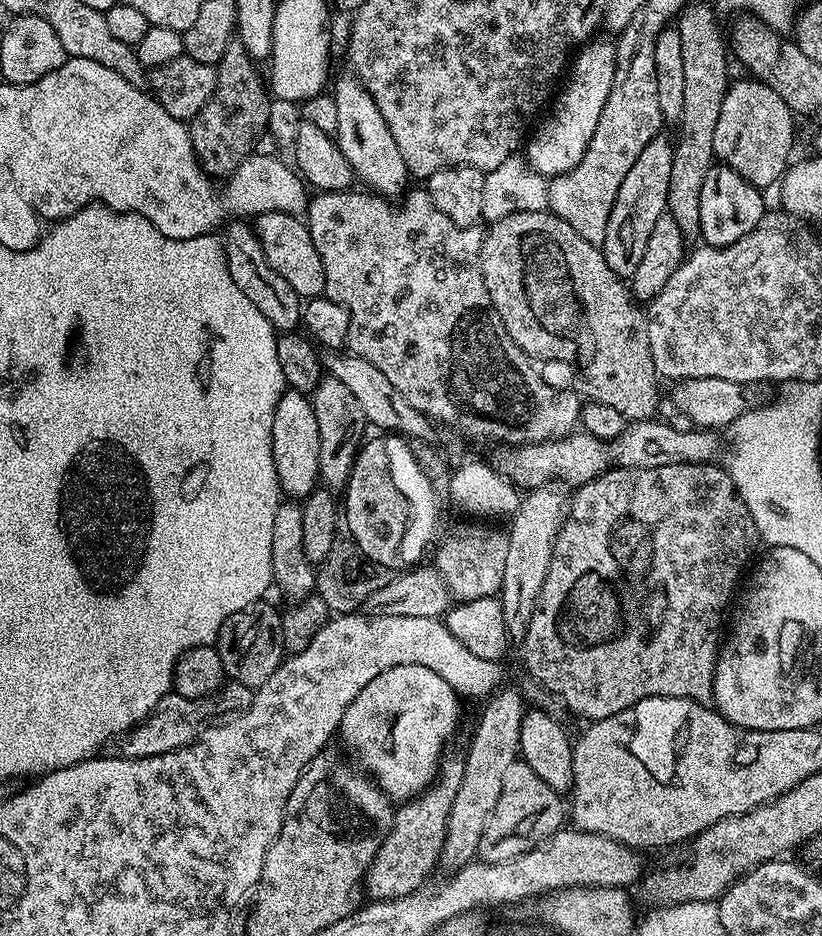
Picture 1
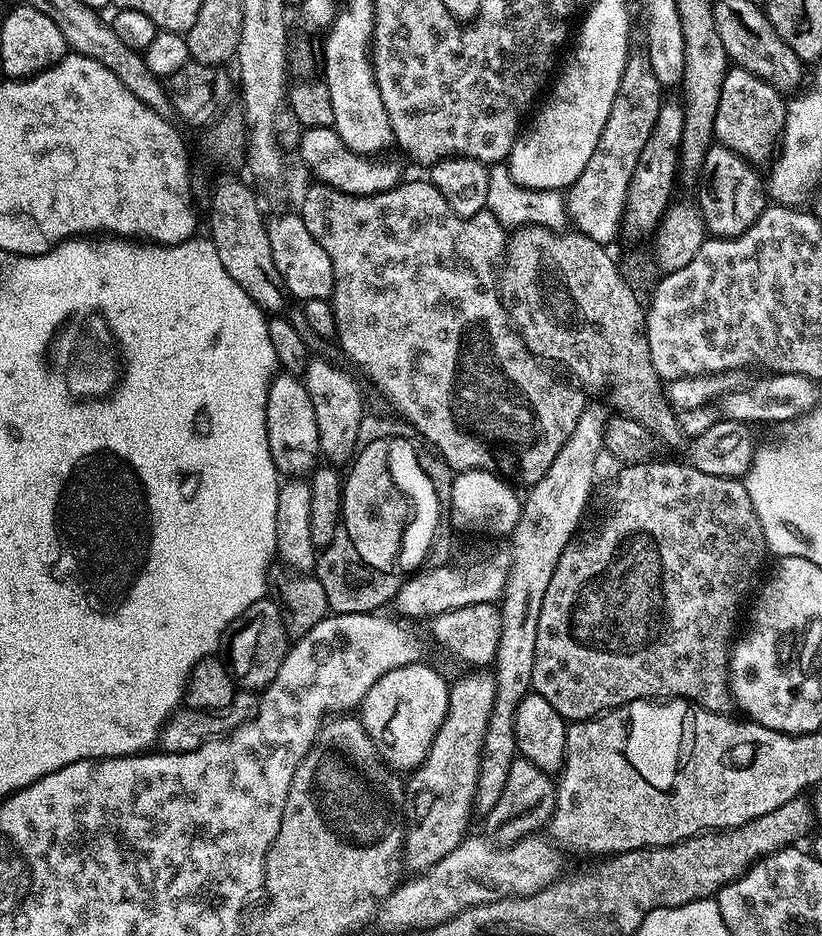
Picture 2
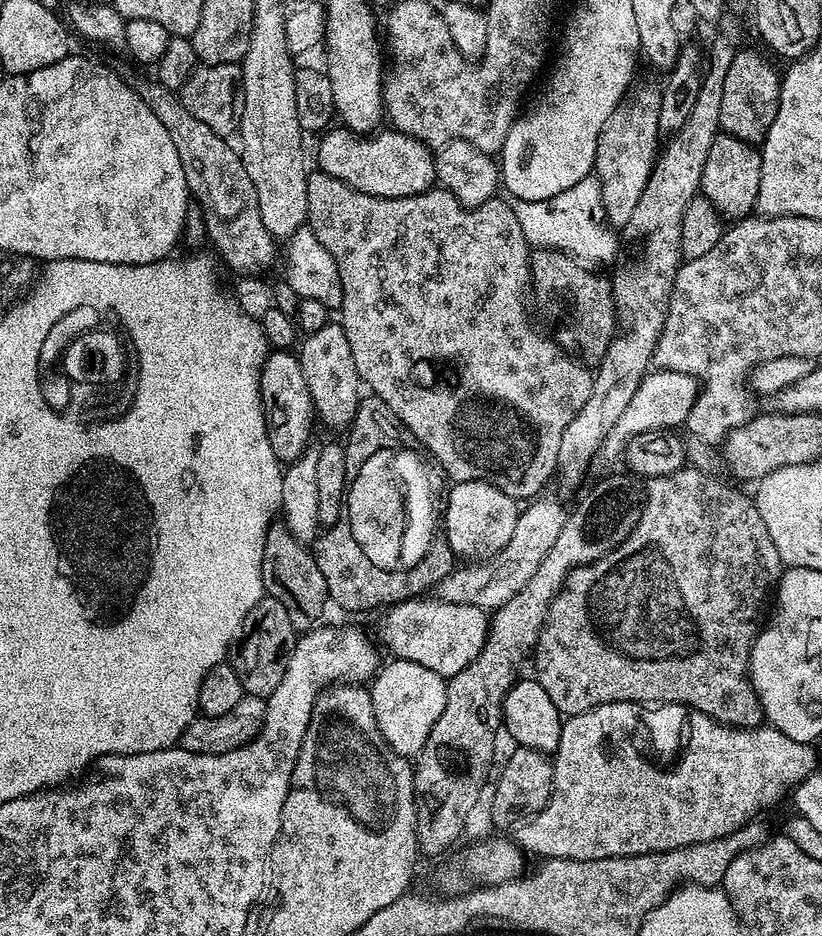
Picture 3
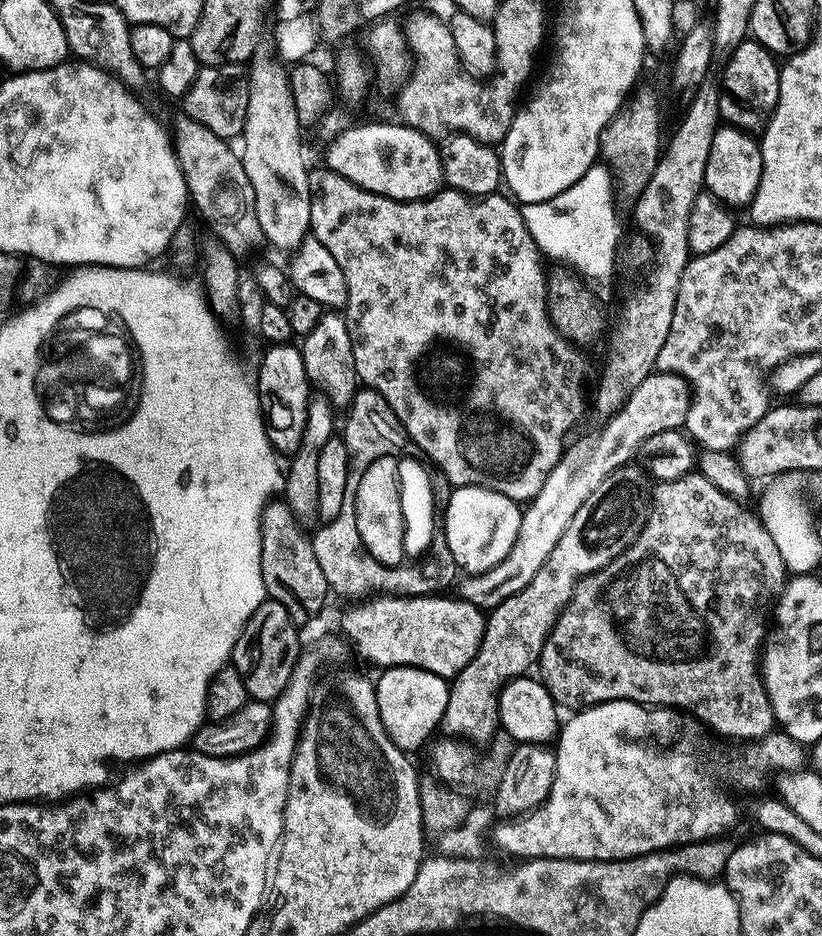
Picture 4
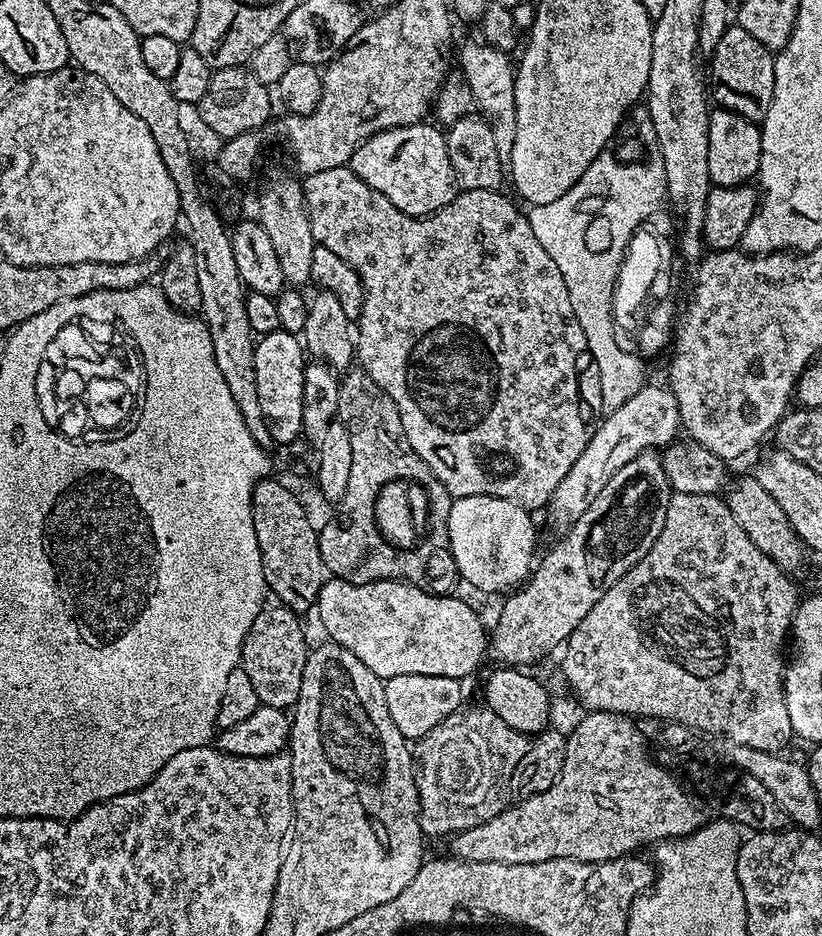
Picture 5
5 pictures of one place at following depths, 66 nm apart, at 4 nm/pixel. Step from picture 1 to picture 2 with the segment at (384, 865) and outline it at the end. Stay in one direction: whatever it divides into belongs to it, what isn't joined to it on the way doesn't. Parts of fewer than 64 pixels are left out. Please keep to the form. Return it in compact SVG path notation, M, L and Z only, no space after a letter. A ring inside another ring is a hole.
M472 670L469 676L461 680L452 680L448 690L448 709L446 718L434 734L434 742L428 751L428 757L419 767L411 771L406 788L409 792L408 807L406 810L406 827L404 830L404 850L402 864L409 873L419 874L426 872L450 851L457 848L465 839L468 830L468 820L474 814L476 787L478 786L478 770L480 759L484 756L484 739L486 726L490 726L490 710L494 710L494 694L496 693L496 677L488 670Z

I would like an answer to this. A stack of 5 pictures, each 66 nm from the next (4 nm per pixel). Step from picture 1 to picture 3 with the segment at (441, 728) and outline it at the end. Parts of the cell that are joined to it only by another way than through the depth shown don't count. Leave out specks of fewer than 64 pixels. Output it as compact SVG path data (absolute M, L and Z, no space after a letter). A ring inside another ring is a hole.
M395 658L389 661L377 671L370 684L374 718L382 738L386 738L399 756L416 758L424 749L434 722L438 722L438 714L442 714L442 706L446 706L448 686L445 677L426 666Z

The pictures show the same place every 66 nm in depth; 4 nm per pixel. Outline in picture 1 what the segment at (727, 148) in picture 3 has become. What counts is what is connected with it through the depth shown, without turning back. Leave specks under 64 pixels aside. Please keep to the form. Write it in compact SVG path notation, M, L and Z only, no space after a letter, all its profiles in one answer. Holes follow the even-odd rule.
M723 162L713 163L702 182L702 198L698 198L698 206L702 210L698 213L700 219L699 239L710 248L725 248L750 234L764 217L765 193L756 188L738 170L734 170Z

